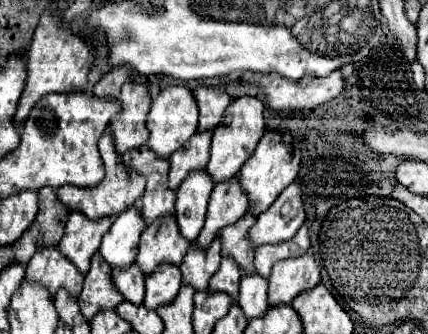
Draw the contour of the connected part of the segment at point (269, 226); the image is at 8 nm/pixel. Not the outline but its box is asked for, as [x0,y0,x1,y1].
[249,179,305,247]

